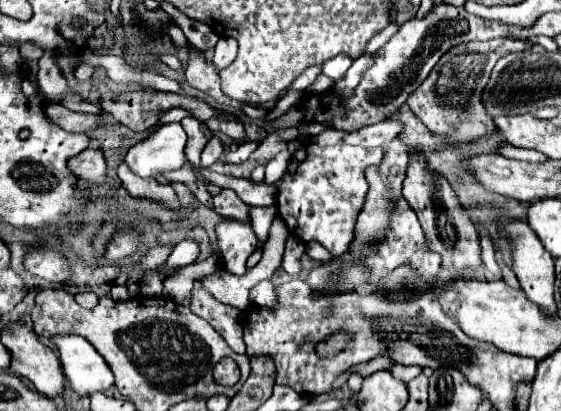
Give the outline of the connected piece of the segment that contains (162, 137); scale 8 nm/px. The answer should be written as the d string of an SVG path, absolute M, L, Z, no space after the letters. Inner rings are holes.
M165 124L161 128L155 128L155 132L147 140L131 146L127 150L125 162L131 168L131 172L135 172L141 178L177 170L187 162L183 152L185 142L187 134L181 124Z

